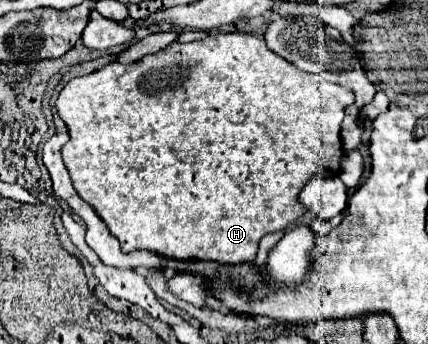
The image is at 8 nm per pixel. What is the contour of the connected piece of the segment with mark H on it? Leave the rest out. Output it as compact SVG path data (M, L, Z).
M234 31L192 43L174 41L166 49L154 55L146 55L136 63L130 65L110 63L104 69L98 69L90 75L74 77L60 91L56 99L56 109L70 133L70 141L64 145L62 157L66 169L70 171L74 189L88 205L92 205L98 217L118 237L124 253L146 249L170 259L210 259L220 263L242 263L256 259L258 243L266 233L286 229L306 211L298 203L298 195L300 189L304 189L304 185L312 177L320 175L322 171L332 171L332 173L338 171L340 153L344 153L340 141L340 123L344 119L344 107L350 103L354 103L352 91L328 83L320 75L300 71L296 65L288 63L286 59L270 51L264 39L254 37L250 33Z

